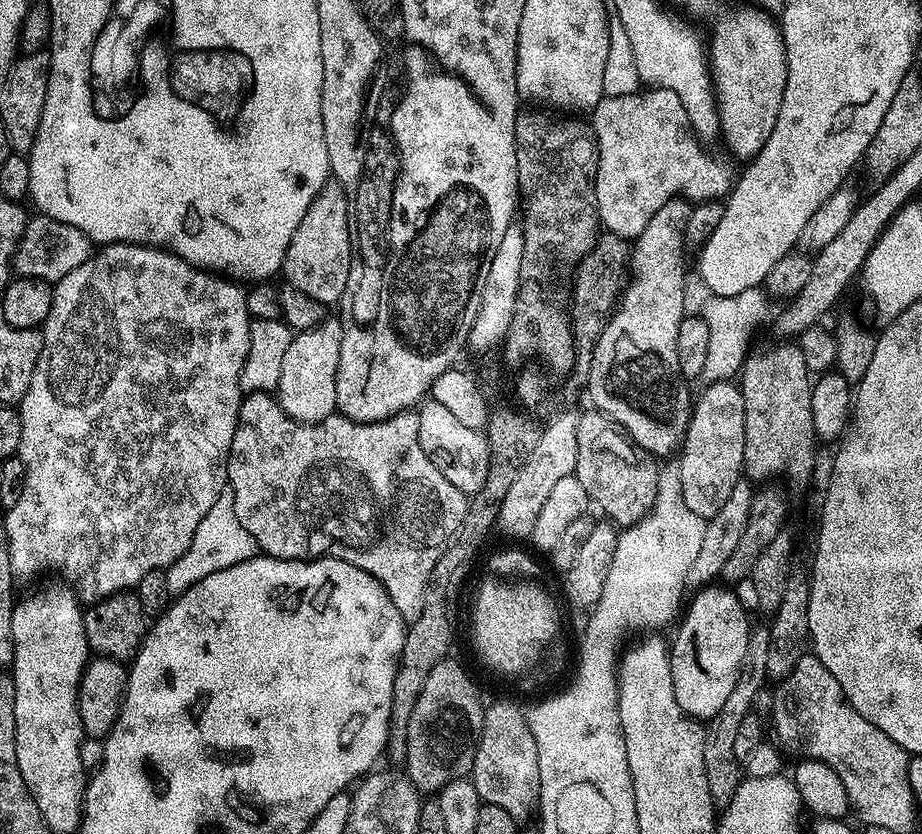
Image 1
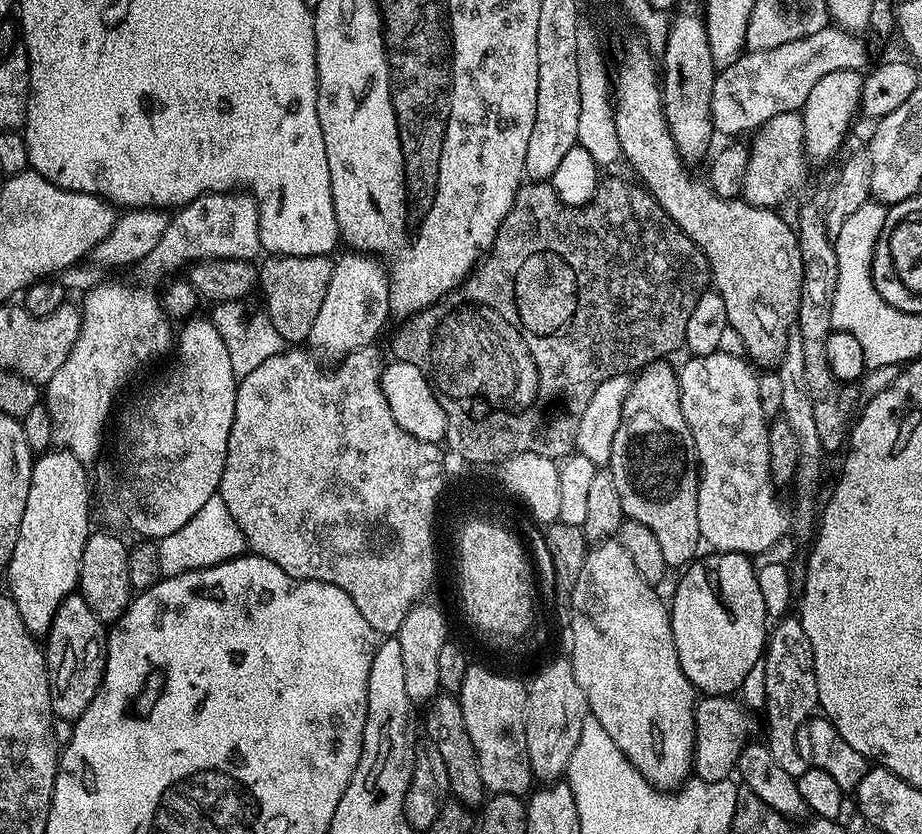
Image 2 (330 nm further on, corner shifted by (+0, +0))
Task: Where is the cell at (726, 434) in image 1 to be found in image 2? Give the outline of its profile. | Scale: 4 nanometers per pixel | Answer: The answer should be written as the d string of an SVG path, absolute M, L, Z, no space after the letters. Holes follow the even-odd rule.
M711 352L705 356L692 356L684 365L679 365L678 375L680 378L680 401L682 402L682 414L686 418L686 426L690 426L690 434L694 438L696 447L696 458L698 461L698 475L700 485L698 486L698 530L700 539L705 545L709 544L709 549L717 552L742 552L753 554L752 552L764 552L767 548L772 548L788 532L788 512L776 501L777 485L772 482L770 474L770 446L768 445L769 417L762 410L762 401L758 399L757 373L753 365L747 359L731 356L725 352Z

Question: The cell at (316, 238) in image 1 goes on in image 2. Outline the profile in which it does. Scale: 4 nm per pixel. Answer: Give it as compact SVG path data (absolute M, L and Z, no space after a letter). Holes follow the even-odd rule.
M269 255L268 261L263 265L262 263L258 268L258 288L262 293L264 291L264 304L268 316L274 322L274 330L278 330L278 334L282 334L285 342L292 342L292 340L307 341L310 334L310 326L314 326L314 318L318 318L318 310L322 310L322 298L326 298L326 286L330 286L330 274L332 273L333 261L328 256L274 256Z

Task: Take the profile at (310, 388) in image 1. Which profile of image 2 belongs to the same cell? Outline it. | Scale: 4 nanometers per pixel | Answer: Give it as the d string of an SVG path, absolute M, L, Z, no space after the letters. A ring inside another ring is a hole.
M355 250L345 251L345 256L332 265L330 286L326 286L326 298L322 298L322 310L310 326L307 343L321 357L336 356L343 358L359 348L367 348L372 340L390 320L388 311L388 274L385 265L375 256L369 256Z

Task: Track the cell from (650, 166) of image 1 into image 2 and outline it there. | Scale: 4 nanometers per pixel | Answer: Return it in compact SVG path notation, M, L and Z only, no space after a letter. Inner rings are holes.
M799 111L783 112L764 123L755 133L756 141L751 141L746 166L746 182L743 199L759 208L779 209L780 203L795 188L804 184L804 118Z

